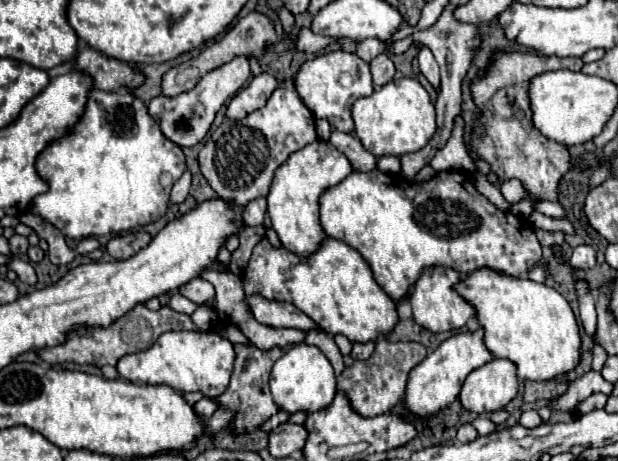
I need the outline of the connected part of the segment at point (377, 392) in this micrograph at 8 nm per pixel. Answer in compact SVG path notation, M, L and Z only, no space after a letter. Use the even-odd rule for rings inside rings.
M380 340L374 354L364 362L354 362L338 376L338 390L344 392L352 408L360 416L378 416L390 412L404 400L408 386L408 372L426 358L426 348L416 342L388 342Z

